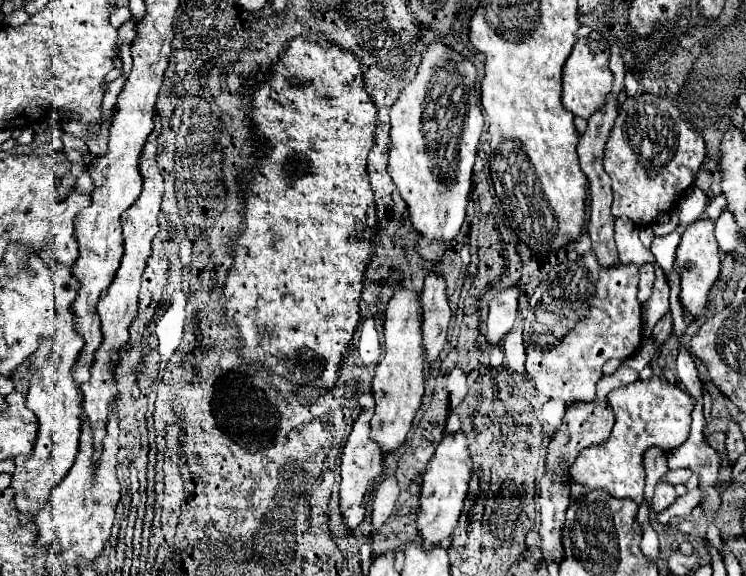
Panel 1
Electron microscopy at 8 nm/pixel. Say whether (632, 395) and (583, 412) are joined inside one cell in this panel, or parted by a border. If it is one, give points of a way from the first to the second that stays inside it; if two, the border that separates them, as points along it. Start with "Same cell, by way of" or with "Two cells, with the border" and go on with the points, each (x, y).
Two cells, with the border (611, 432), (614, 428), (615, 417), (612, 406), (608, 403), (608, 395), (613, 390), (631, 385), (641, 378)

